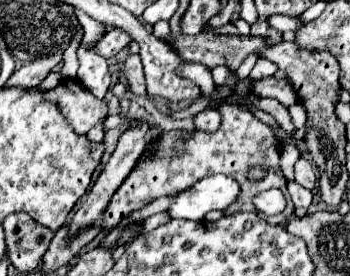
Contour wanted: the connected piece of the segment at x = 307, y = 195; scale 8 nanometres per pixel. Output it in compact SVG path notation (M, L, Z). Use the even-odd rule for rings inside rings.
M291 180L287 184L287 192L291 194L291 200L293 200L295 208L299 208L299 206L301 208L309 208L309 204L311 204L311 192L307 188L303 188L295 180Z

